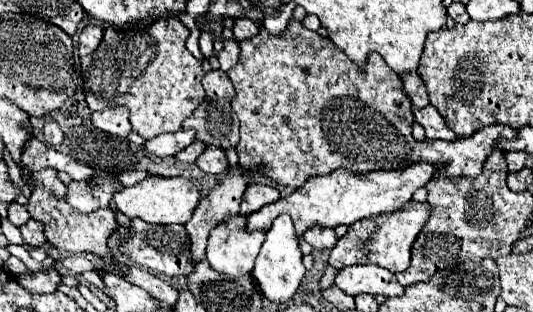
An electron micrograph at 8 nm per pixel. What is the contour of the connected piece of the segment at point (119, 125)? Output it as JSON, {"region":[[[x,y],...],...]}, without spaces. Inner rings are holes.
{"region":[[[124,106],[106,108],[102,112],[92,112],[90,120],[98,130],[114,134],[114,136],[122,136],[122,138],[126,138],[132,130],[128,122],[128,110],[124,110]]]}

